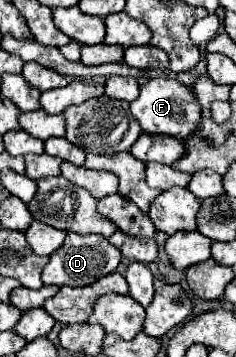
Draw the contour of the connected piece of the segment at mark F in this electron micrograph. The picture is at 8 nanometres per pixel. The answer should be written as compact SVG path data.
M160 77L160 79L150 79L140 87L140 97L130 103L130 111L138 119L140 127L144 133L152 135L172 135L172 137L188 137L194 133L196 123L200 119L200 107L198 101L192 97L186 85L180 81Z

